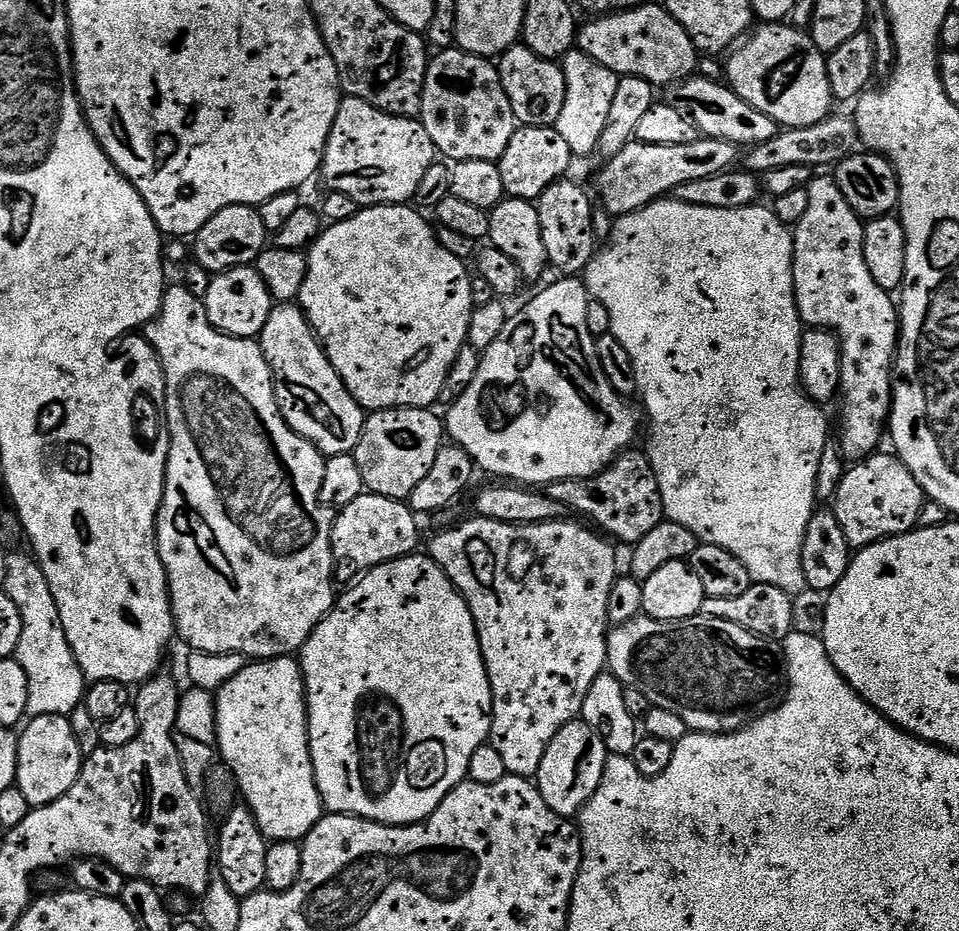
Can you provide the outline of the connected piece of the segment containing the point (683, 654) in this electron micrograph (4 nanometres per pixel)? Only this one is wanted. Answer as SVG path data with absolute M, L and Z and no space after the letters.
M646 615L634 617L630 622L617 624L608 633L608 663L611 675L617 676L625 688L637 688L646 694L649 705L662 710L670 710L670 714L678 714L682 722L686 722L689 730L694 732L737 732L744 725L749 724L757 716L764 715L765 712L772 711L781 700L788 687L788 667L784 657L784 649L775 640L767 640L764 636L754 634L734 622L726 622L722 618L713 616L691 616L685 620L655 620Z

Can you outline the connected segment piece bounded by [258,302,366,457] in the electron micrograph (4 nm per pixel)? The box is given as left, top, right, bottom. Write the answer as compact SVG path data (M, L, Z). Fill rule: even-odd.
M292 302L277 303L270 318L266 318L258 343L272 371L276 401L286 423L325 457L355 453L364 429L365 409L352 397L328 361L328 355L303 310Z

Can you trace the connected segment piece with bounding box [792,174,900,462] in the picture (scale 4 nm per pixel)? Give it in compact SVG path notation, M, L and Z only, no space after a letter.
M816 174L809 182L807 189L810 194L810 203L802 222L794 226L794 235L792 237L792 269L794 270L794 294L796 295L796 305L800 315L801 325L808 328L827 328L829 332L834 332L840 340L840 349L842 350L842 378L840 379L839 395L844 396L844 413L840 416L840 440L838 447L849 461L859 462L865 460L867 456L873 455L880 444L880 439L885 439L886 429L888 427L888 415L892 413L892 374L896 362L896 346L900 343L900 314L898 304L895 299L878 282L874 282L874 277L866 267L866 254L864 253L864 224L858 213L852 209L850 202L842 195L842 190L838 190L838 182L831 175Z

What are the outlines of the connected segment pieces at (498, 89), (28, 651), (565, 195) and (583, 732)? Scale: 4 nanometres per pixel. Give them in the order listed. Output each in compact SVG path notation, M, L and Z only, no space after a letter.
M458 46L437 51L429 59L418 118L426 126L426 134L430 134L437 153L448 162L499 161L506 146L510 146L510 138L514 138L518 127L516 115L510 106L510 98L506 98L506 90L502 90L499 67L491 59L464 52Z
M16 550L9 555L6 566L6 582L3 591L18 606L22 618L22 634L16 647L14 658L26 670L28 679L28 716L58 714L71 717L75 708L79 709L86 695L86 677L84 671L72 653L66 630L62 626L60 607L54 602L50 582L40 568L35 555L23 556Z
M565 178L547 188L538 201L542 243L546 246L548 263L553 269L557 268L560 271L557 273L564 276L579 277L598 251L598 237L592 221L594 200L589 196L572 181L572 178Z
M577 718L562 726L562 730L554 734L554 742L546 746L546 754L542 754L542 762L534 777L546 806L550 806L554 814L565 818L579 817L580 811L590 798L594 798L594 790L598 790L602 782L609 755L602 738L584 719Z

